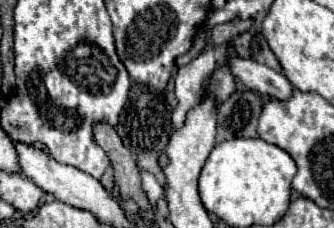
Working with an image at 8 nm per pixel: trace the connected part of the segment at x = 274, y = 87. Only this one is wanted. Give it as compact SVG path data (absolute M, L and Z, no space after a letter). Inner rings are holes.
M231 42L221 46L219 64L227 66L253 92L259 92L263 96L271 96L277 100L289 100L291 98L293 86L283 74L271 70L265 64L239 58Z

